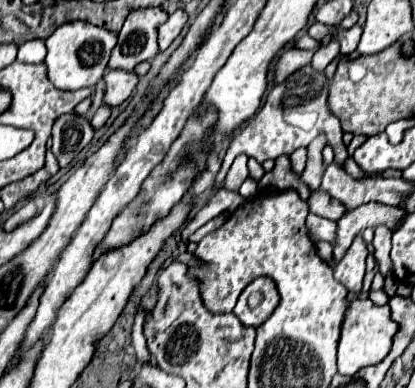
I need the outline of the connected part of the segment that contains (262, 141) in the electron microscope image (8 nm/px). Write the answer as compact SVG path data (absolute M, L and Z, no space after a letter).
M306 64L304 68L300 68L292 76L288 76L288 80L274 86L270 90L262 110L258 110L246 122L246 126L234 134L234 138L230 140L230 146L226 150L226 156L222 160L220 172L216 174L214 186L218 188L224 184L224 176L238 154L244 152L246 156L252 156L262 164L264 160L276 160L282 154L292 154L296 148L307 148L310 140L316 138L318 134L326 134L326 138L332 144L334 154L336 154L334 160L342 166L342 162L348 158L348 154L342 144L340 120L328 108L328 80L326 80L324 72L316 72L310 64Z

